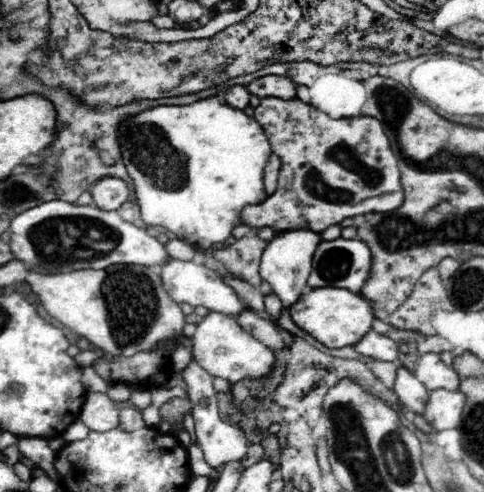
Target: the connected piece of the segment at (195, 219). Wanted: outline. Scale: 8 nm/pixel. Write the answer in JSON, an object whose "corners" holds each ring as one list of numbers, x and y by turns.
{"corners":[[205,98,187,106,157,106,125,120,119,128,123,162,135,182,137,204,147,226,161,226,179,240,209,250,217,242,227,242,231,230,241,224,241,210,265,200,263,168,271,156,269,140,255,118,231,108,219,98]]}

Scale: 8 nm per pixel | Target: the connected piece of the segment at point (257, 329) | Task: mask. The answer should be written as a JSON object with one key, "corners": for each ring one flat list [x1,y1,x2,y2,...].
{"corners":[[243,310,235,316,237,324,249,332,251,336,255,336,259,342,263,342,265,346,269,346,271,350,279,350,279,348,287,348,291,344,291,336,283,330,279,330,275,324,271,324,269,320,253,314,251,310]]}

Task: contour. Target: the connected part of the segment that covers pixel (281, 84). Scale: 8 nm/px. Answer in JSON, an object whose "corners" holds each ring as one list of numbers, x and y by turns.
{"corners":[[263,76,253,80,247,90,257,98,281,98,291,100,297,96,297,86,287,76]]}

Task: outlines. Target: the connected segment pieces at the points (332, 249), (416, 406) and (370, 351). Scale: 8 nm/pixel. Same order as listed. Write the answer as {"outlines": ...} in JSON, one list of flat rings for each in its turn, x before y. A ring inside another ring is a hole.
{"outlines":[[[337,238,331,242,323,240,323,242,319,242,319,246,313,254,313,272,307,280,307,284,311,288,337,286,337,288,347,288,351,292,359,292,363,282,369,276,369,268,371,268,371,252,363,240,359,240,359,238,355,238,355,240]],[[399,368,393,390,395,390,399,402,405,408,409,408,413,414,425,412,425,404,429,400,429,390,407,368]],[[375,330,367,332,365,338,361,342,357,342,353,346,361,356,365,358,375,358,375,360,387,360,387,362,393,362,397,360,397,354,399,354,399,348,397,344,383,336,383,334,377,334]]]}

